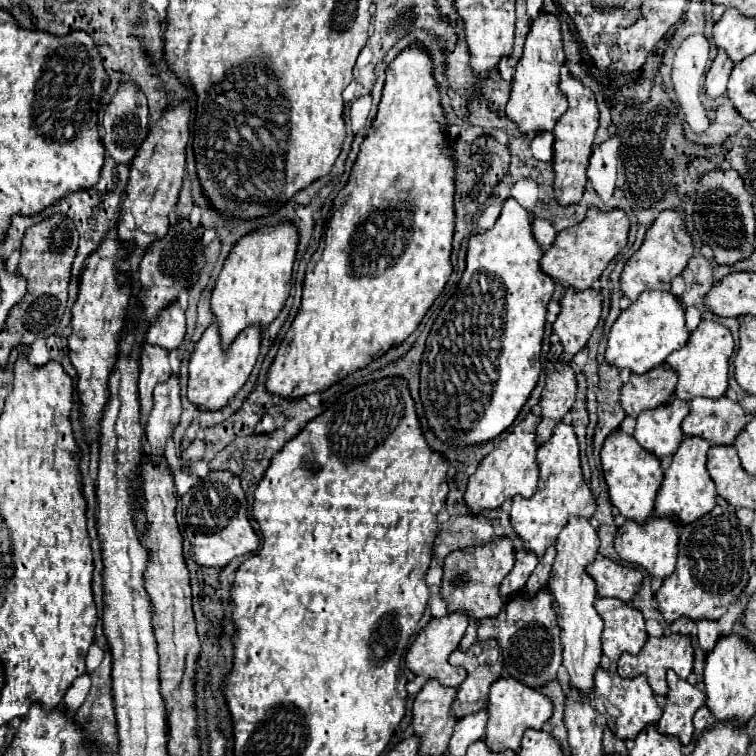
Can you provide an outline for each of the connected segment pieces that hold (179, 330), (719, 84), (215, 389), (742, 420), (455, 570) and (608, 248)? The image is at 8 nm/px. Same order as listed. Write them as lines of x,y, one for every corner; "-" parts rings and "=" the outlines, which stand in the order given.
174,302
172,306
168,306
166,310
160,312
156,322
152,322
152,326
146,334
146,342
172,352
182,344
184,334
186,334
184,312
180,310
178,302
=
718,50
718,56
714,58
706,74
706,94
710,98
720,98
726,92
726,84
732,68
734,68
734,62
728,62
728,54
724,54
724,50
=
216,322
208,326
208,330
198,340
192,356
190,356
190,380
188,380
188,398
196,406
206,406
208,410
224,408
230,398
236,396
236,392
246,384
252,368
256,366
256,358
260,354
260,340
262,330
256,330
256,326
248,326
228,350
220,346
220,334
216,330
=
692,398
690,414
682,422
688,436
700,436
710,444
732,444
740,430
746,426
748,416
740,402
722,398
=
498,538
482,546
462,548
446,556
440,594
448,602
450,612
462,610
470,618
468,630
458,646
460,650
468,650
476,642
476,628
482,618
496,616
502,610
504,598
500,598
500,582
512,570
512,566
514,566
514,546
510,538
=
596,206
588,208
580,224
570,226
568,230
562,230
556,236
552,248
544,252
540,266
556,282
566,282
562,284
564,288
586,290
592,286
596,278
600,278
608,262
626,246
628,232
630,232
630,218
622,208
614,208
610,212
602,212

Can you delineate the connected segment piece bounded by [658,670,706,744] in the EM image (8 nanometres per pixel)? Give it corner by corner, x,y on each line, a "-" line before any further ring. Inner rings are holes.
668,670
668,704
658,722
662,734
678,736
682,744
688,744
694,734
692,718
700,706
706,704
706,694
692,686
688,680
678,678
674,670

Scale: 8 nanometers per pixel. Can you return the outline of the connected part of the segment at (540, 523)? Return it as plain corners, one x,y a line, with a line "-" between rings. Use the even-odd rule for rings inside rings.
560,422
554,428
550,440
538,448
536,460
540,464
538,490
532,494
532,498
512,498
510,518
514,530
526,542
526,548
536,552
536,556
540,558
546,552
546,548
556,542
570,514
592,518
596,510
596,498
590,490
590,484
584,482
584,474
580,466
580,446
572,424

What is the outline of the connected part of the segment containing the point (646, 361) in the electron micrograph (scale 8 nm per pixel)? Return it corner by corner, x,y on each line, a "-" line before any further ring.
648,290
640,294
640,298
614,322
610,336
608,336
608,348
606,348
606,360
618,368
630,368
634,374
644,374
656,366
660,366
674,350
684,346
688,342
688,328
684,318
684,306
678,296
674,296
670,290

